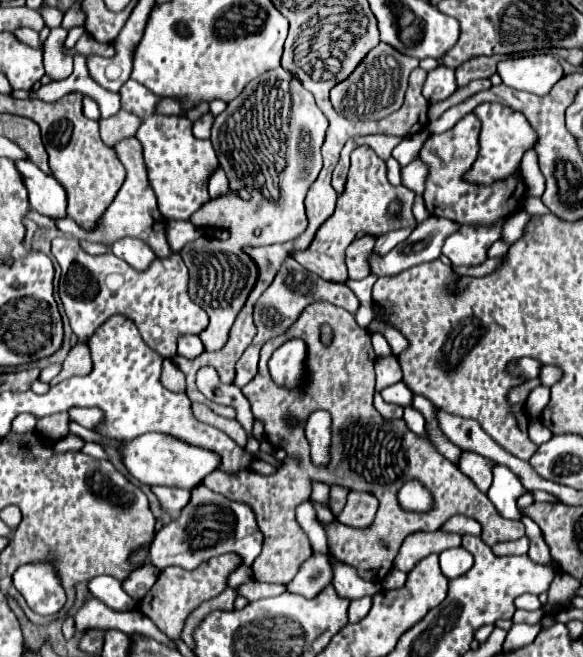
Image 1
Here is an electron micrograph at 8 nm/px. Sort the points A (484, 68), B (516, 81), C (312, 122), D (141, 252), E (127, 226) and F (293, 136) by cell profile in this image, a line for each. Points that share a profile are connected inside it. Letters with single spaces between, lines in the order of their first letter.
A
B
C F
D
E

